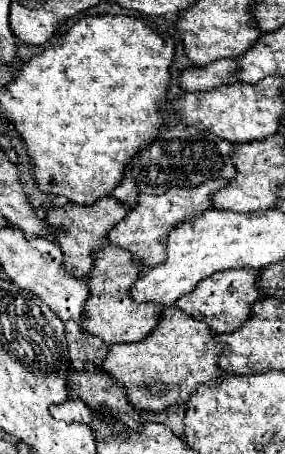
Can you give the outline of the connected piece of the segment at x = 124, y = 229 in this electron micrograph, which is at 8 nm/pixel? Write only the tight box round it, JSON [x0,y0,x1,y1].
[109,180,229,266]

